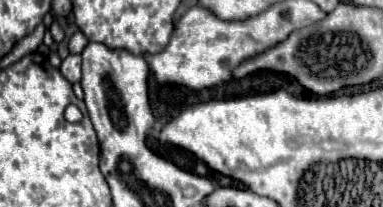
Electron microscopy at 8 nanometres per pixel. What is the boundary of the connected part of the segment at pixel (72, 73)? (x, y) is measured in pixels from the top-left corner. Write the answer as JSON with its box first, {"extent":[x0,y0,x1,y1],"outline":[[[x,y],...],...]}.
{"extent":[59,54,81,82],"outline":[[[69,54],[67,58],[63,58],[61,66],[59,66],[61,74],[71,82],[79,82],[81,80],[81,56],[79,54]]]}

